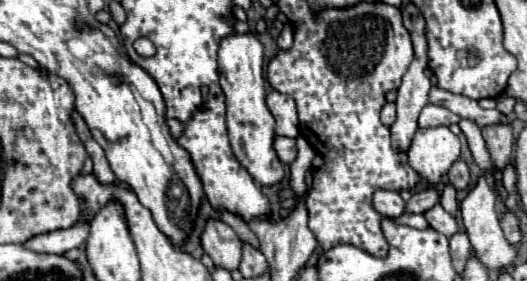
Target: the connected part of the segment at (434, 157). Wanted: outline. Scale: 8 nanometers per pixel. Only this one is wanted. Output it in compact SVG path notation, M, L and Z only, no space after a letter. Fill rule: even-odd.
M447 126L419 128L407 152L409 166L429 184L439 184L459 160L459 148L459 138Z

